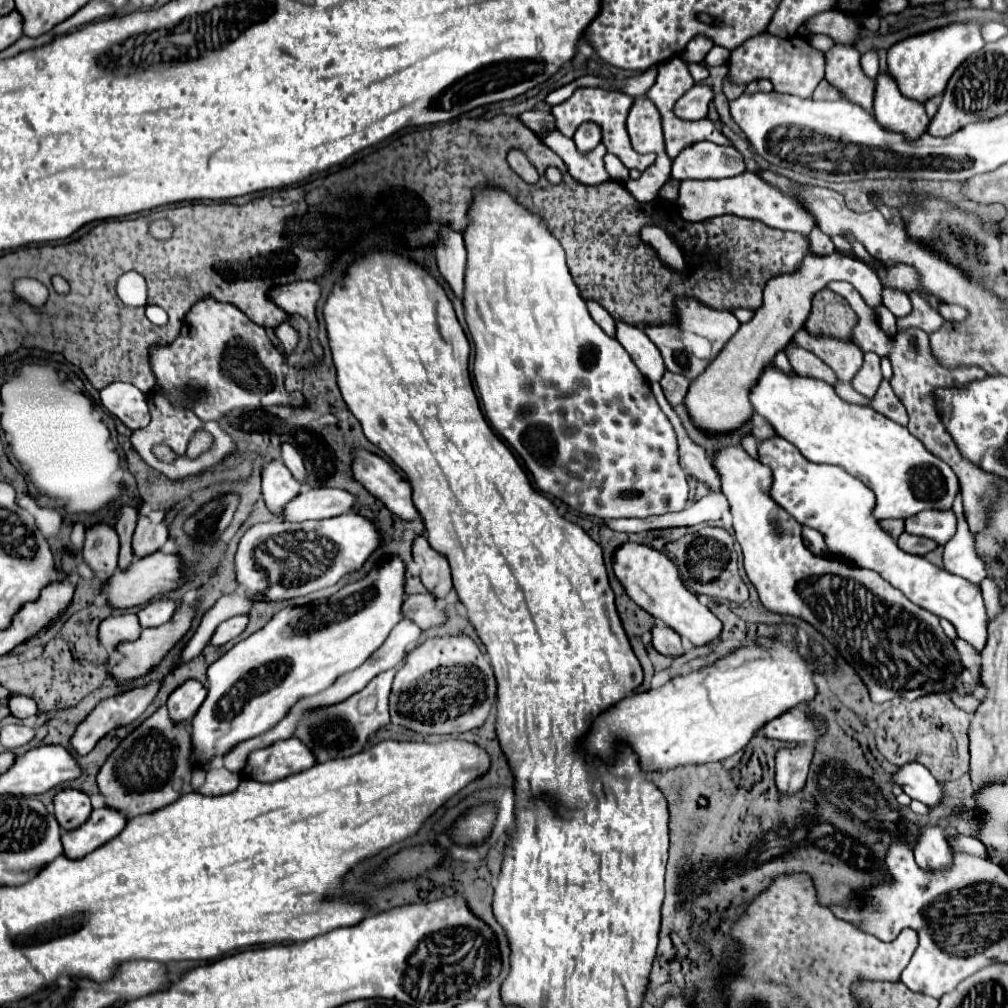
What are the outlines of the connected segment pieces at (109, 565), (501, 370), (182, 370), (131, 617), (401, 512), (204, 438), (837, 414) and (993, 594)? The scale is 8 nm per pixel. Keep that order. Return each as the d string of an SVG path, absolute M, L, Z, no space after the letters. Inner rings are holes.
M95 524L87 530L81 556L93 572L105 572L109 580L117 572L117 552L119 540L113 526Z
M479 190L475 192L475 204L471 204L471 216L469 226L463 234L465 248L467 248L467 274L465 274L465 320L469 326L469 332L475 342L475 362L473 362L473 374L475 382L483 400L483 408L487 414L487 420L491 422L493 430L499 432L503 440L523 458L527 470L533 474L533 480L537 488L553 498L563 500L573 510L579 510L587 516L597 516L601 520L615 520L615 518L647 518L653 514L665 514L683 510L689 494L685 472L679 466L679 452L677 452L677 438L675 430L669 422L669 418L661 412L649 382L639 374L637 366L629 358L629 354L621 348L621 344L615 338L609 338L601 328L591 320L585 300L579 296L577 286L571 280L571 274L565 264L565 252L561 244L551 236L547 226L537 218L535 214L521 204L517 204L507 192L503 190Z
M205 296L187 312L185 324L173 344L151 348L151 368L157 384L161 386L154 390L177 404L185 386L203 386L215 400L193 406L195 414L203 422L221 420L235 410L289 404L293 408L307 408L307 400L301 398L301 392L287 394L283 386L283 368L287 364L289 352L299 342L299 332L289 322L283 322L275 328L275 336L283 344L283 352L273 348L273 342L267 336L265 328L253 324L249 318L245 318L241 310L231 304L217 302L211 296Z
M119 614L99 624L99 642L109 652L117 650L123 642L135 642L141 634L141 626L135 614Z
M359 450L353 464L353 476L401 520L419 518L419 510L413 504L411 484L381 456Z
M202 430L197 431L190 440L185 456L190 459L195 459L210 449L213 445L213 437L208 432Z
M767 366L751 390L751 404L759 416L771 422L775 432L789 440L793 446L799 448L799 452L811 460L811 462L821 462L821 464L837 464L845 468L849 474L859 478L867 488L873 490L875 494L875 508L873 516L877 520L883 518L899 518L907 520L921 510L951 510L955 496L961 492L959 480L951 466L939 456L931 456L927 448L923 448L923 442L917 440L909 430L887 416L875 412L873 408L859 406L859 404L847 404L843 402L833 386L829 386L823 380L813 380L813 378L801 378L801 376L787 376L779 372L773 366Z
M989 576L981 582L981 592L983 592L983 600L985 600L985 608L987 608L987 624L991 620L995 620L995 616L1003 610L1001 604L1001 590L995 584L995 580L989 580Z

